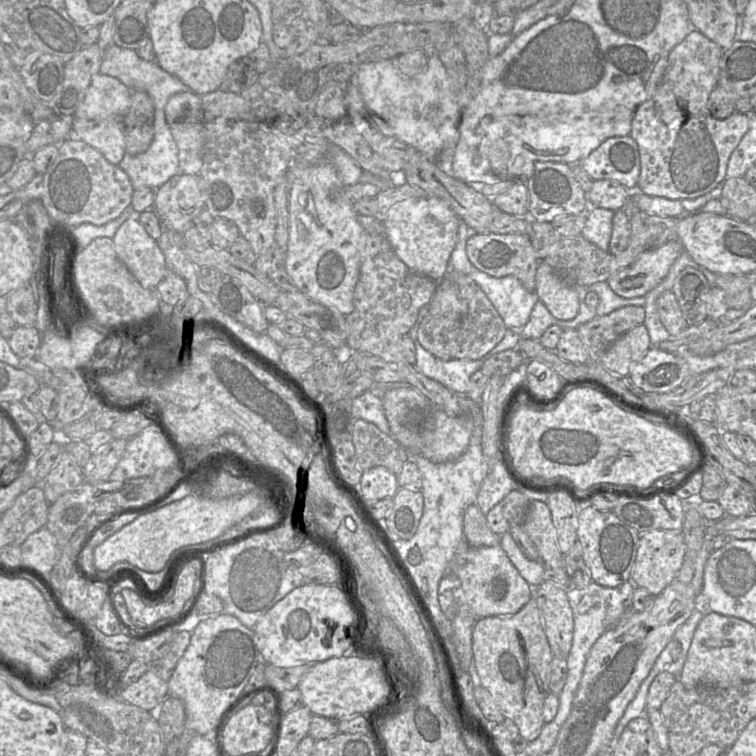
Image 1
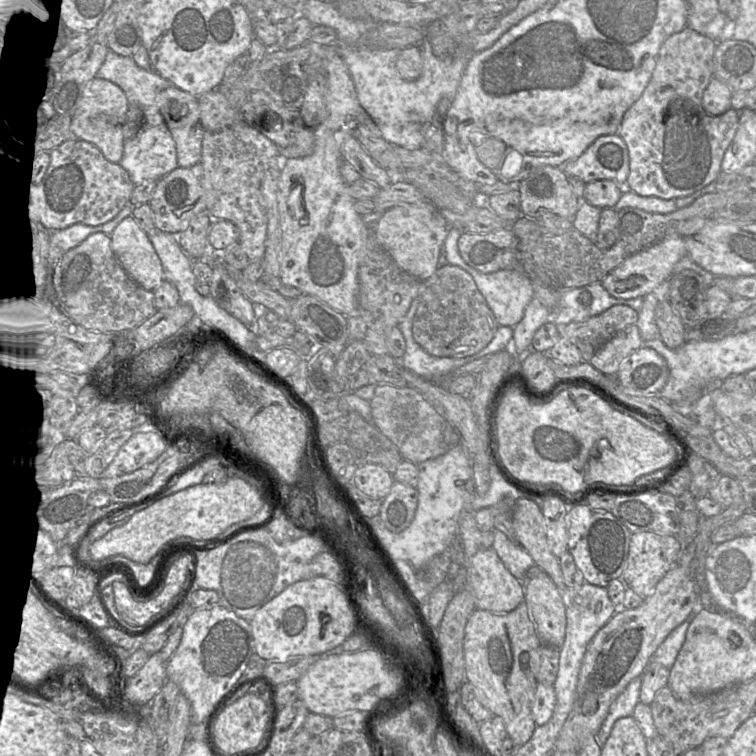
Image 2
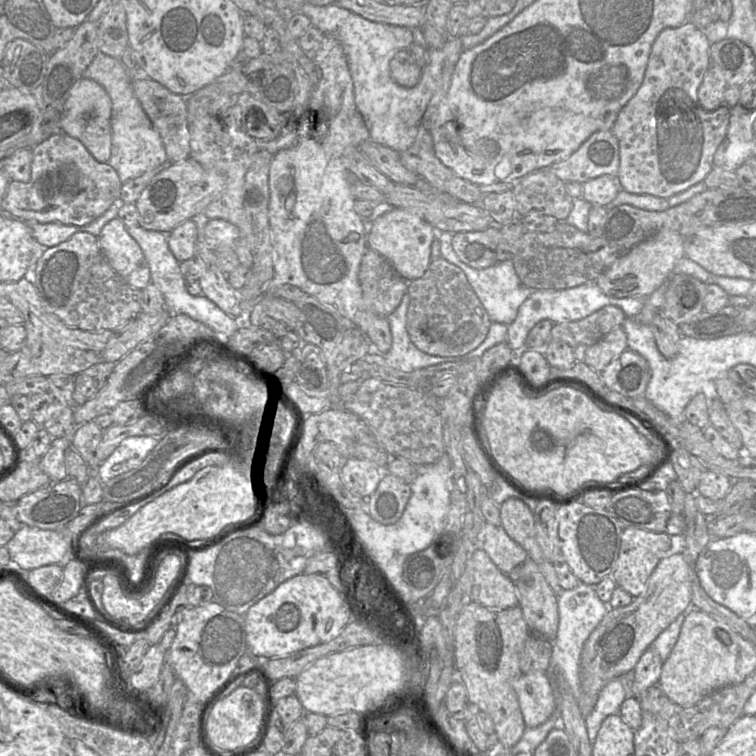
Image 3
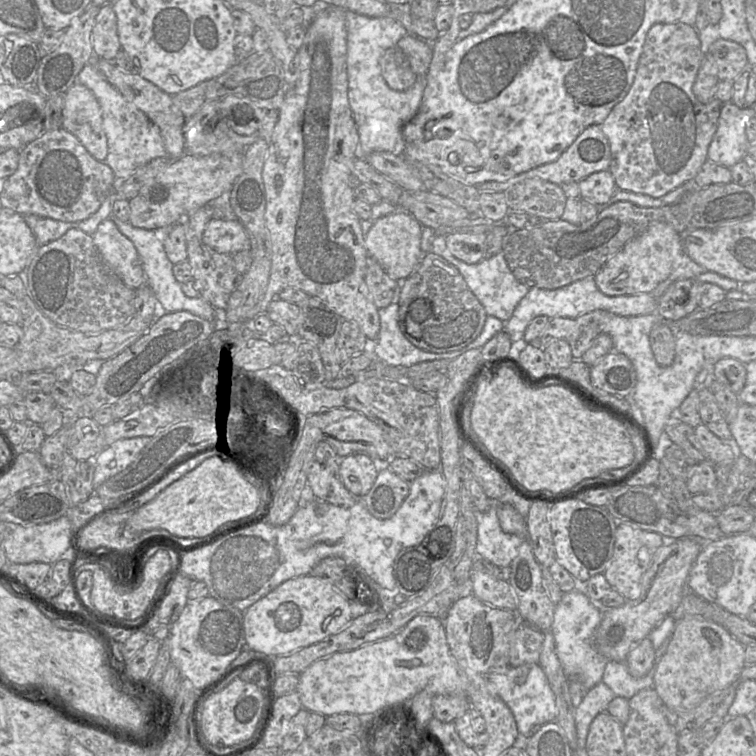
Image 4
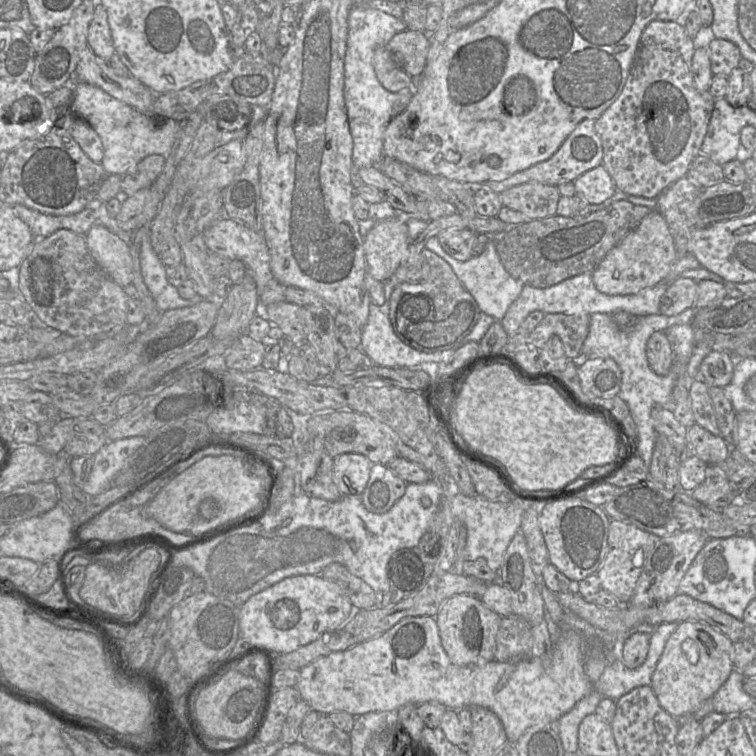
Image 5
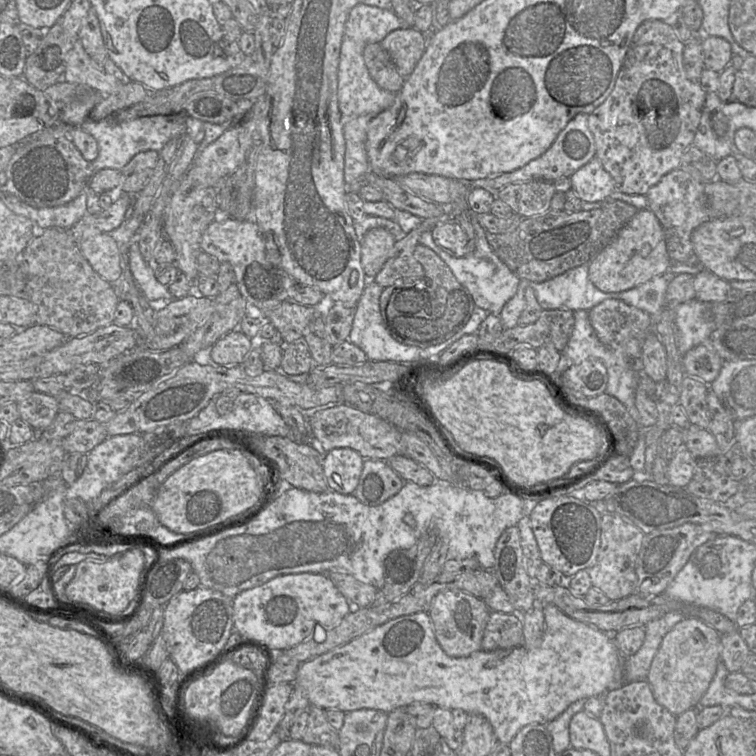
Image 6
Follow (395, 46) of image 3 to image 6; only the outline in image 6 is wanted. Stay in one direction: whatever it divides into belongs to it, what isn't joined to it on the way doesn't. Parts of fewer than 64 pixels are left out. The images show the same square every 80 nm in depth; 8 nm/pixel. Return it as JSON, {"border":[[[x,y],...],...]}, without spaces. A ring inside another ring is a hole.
{"border":[[[364,4],[355,5],[349,12],[340,51],[337,97],[345,138],[344,180],[347,185],[356,182],[370,172],[366,152],[367,131],[370,121],[388,109],[397,93],[380,88],[370,76],[363,58],[363,51],[370,43],[380,43],[390,32],[406,27],[393,10]]]}

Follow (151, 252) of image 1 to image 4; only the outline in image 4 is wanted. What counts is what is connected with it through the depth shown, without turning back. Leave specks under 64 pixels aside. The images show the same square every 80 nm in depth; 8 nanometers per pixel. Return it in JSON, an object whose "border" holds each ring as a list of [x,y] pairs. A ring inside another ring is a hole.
{"border":[[[108,218],[102,221],[92,237],[103,261],[126,286],[137,290],[146,285],[145,273],[135,245],[119,231],[113,220]]]}

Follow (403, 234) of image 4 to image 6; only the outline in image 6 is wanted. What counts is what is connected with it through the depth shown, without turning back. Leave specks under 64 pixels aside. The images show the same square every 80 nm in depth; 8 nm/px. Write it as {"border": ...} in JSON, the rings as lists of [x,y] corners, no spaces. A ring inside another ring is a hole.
{"border":[[[381,227],[370,229],[360,240],[361,266],[367,278],[373,279],[381,270],[395,242],[393,234]]]}

